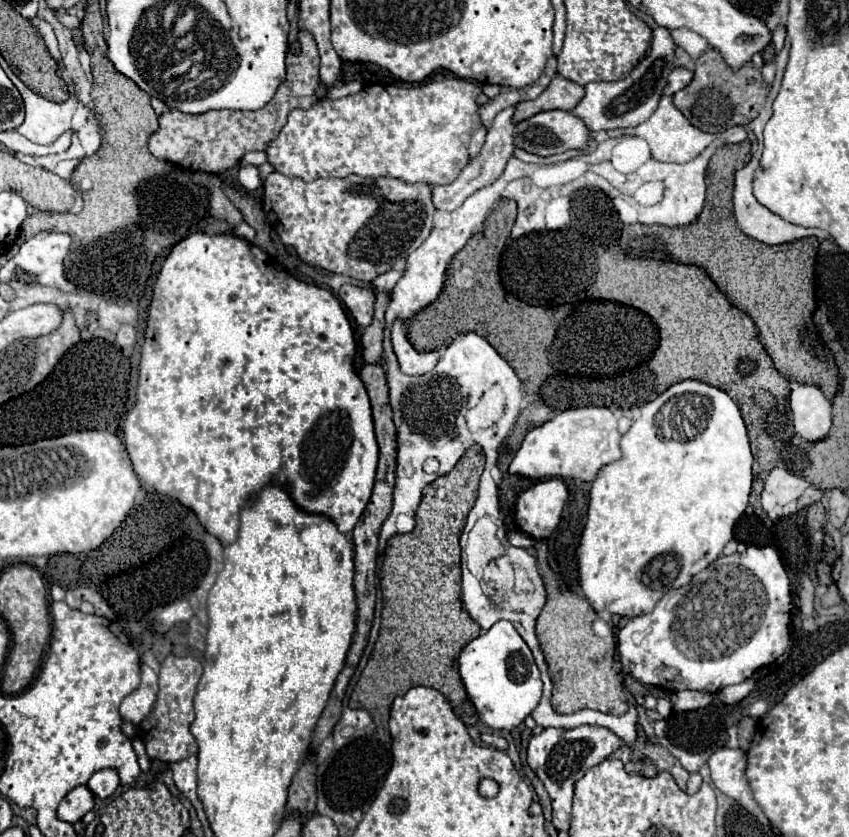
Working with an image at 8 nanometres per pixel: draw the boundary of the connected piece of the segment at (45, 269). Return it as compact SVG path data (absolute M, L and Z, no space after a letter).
M20 229L13 245L21 246L19 252L7 262L7 268L17 266L25 272L35 274L39 284L55 286L63 292L76 290L75 285L65 278L63 266L63 260L71 246L71 236L63 232L39 232L33 238L25 238L21 236Z

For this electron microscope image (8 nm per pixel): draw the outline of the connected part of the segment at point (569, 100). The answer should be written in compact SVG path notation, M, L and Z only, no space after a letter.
M557 74L539 98L517 104L515 114L513 114L513 124L519 124L527 120L529 116L535 116L537 112L543 112L543 110L573 110L579 104L583 94L585 90L581 86Z

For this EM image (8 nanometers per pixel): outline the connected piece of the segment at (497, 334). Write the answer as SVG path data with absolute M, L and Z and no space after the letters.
M499 200L495 210L485 220L483 232L475 234L449 264L447 282L441 296L405 322L407 338L417 352L431 352L441 346L449 346L457 334L477 332L489 340L489 344L493 344L501 356L505 356L523 382L531 378L545 380L553 374L553 368L549 366L549 346L559 326L553 310L529 306L509 296L499 280L499 252L505 248L515 216L515 200Z

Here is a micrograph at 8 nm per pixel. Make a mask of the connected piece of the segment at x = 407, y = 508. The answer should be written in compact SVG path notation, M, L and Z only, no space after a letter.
M395 490L395 500L393 500L393 512L391 512L391 520L395 520L399 514L409 514L415 516L417 506L421 502L421 492L423 490Z

